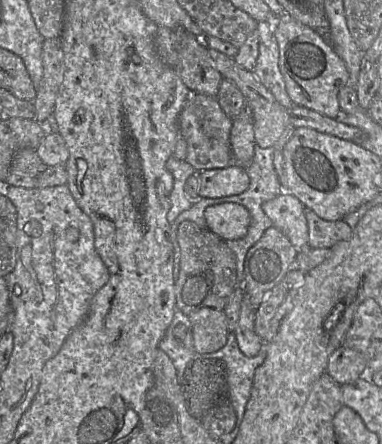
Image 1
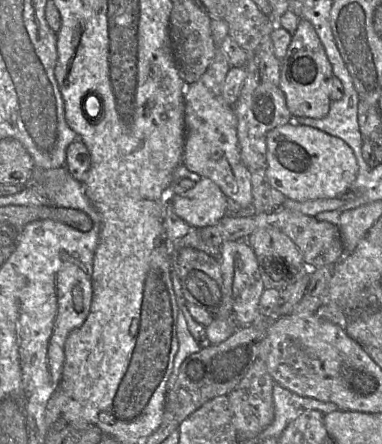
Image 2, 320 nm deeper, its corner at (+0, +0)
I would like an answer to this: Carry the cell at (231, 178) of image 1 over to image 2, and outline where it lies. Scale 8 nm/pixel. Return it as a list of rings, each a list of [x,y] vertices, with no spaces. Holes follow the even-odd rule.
[[[205,177],[180,195],[174,195],[175,214],[194,228],[213,226],[231,212],[231,202],[217,184]]]

